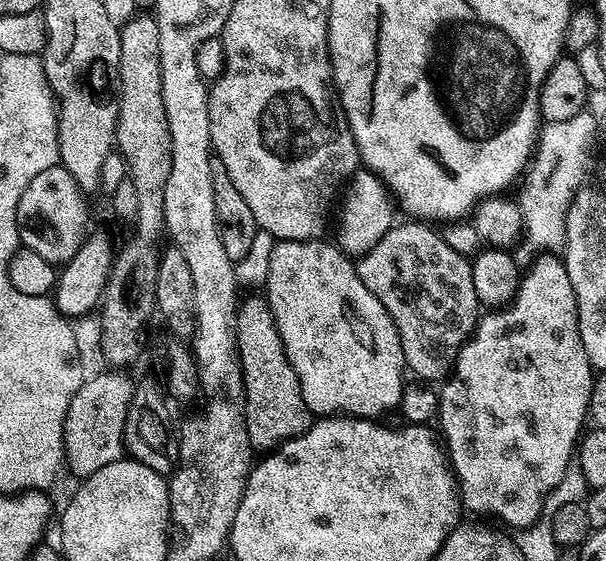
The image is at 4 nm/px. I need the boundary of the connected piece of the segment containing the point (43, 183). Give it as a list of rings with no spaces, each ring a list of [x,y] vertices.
[[[59,165],[38,173],[17,206],[18,236],[21,244],[39,253],[46,261],[64,265],[78,252],[88,231],[85,194],[65,167]]]

